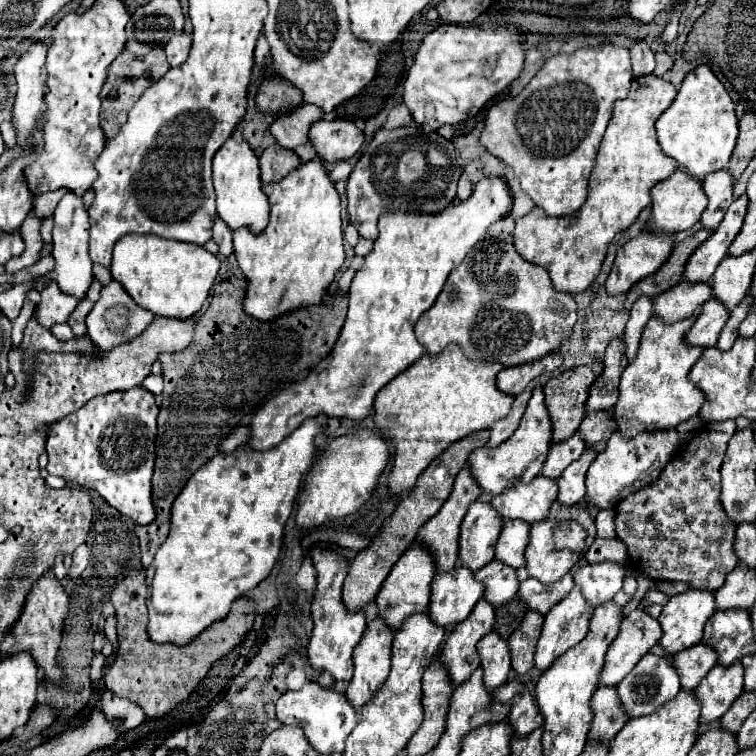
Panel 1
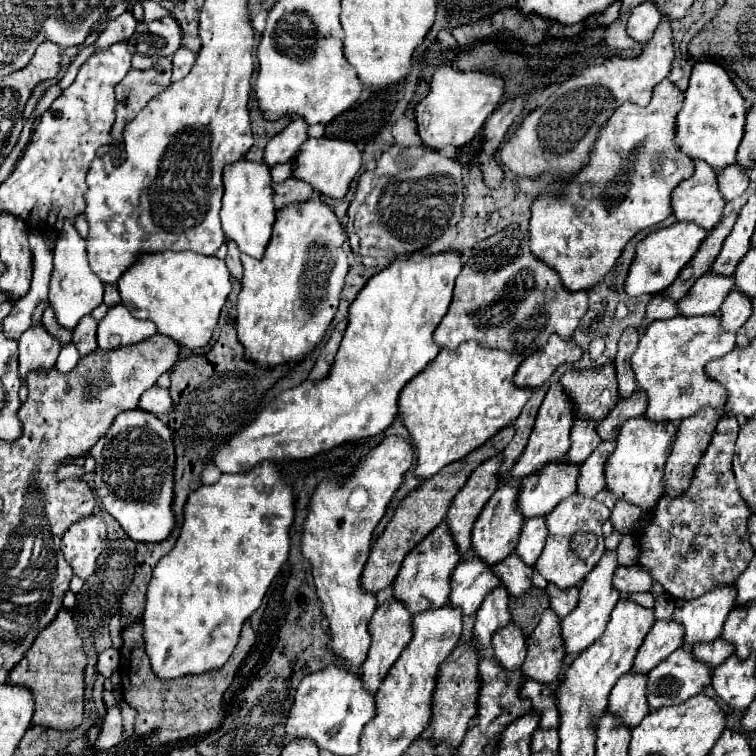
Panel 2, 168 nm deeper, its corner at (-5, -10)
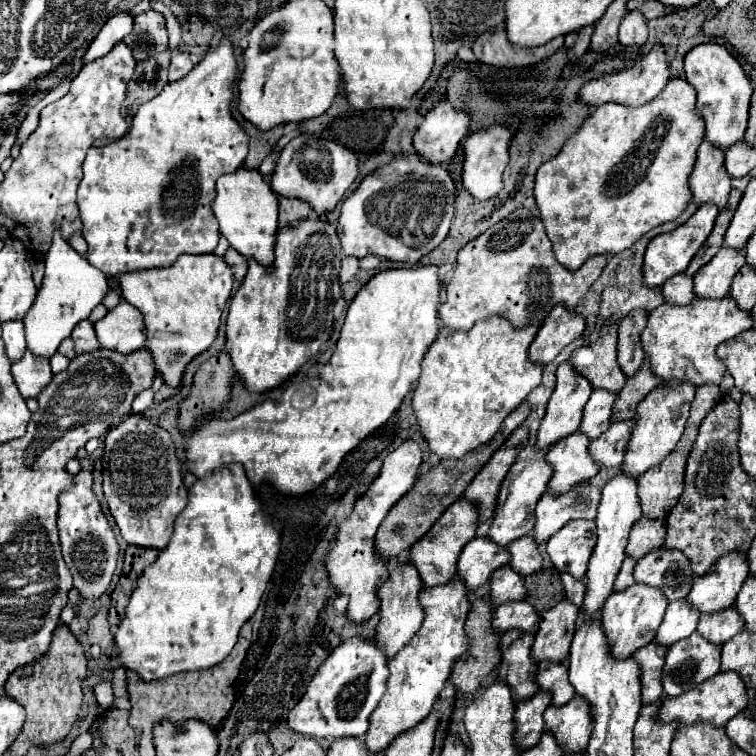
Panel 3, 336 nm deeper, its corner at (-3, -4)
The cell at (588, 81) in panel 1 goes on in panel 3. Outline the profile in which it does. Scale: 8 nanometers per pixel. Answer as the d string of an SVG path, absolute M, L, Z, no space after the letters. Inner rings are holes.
M654 44L654 48L648 54L636 58L626 68L586 82L580 88L580 92L578 92L580 94L578 96L578 104L588 106L590 110L600 106L600 104L604 104L604 102L618 102L618 104L626 104L626 106L640 106L640 104L650 102L652 98L656 98L662 92L662 88L666 86L668 80L670 80L670 70L668 70L664 46L662 44Z

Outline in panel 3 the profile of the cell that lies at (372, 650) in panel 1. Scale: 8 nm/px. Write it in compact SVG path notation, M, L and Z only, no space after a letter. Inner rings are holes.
M404 564L402 568L394 570L390 574L390 578L380 586L378 590L378 600L380 600L380 622L376 628L376 646L380 646L384 650L384 656L388 660L392 660L400 648L404 648L408 644L408 640L412 640L412 636L416 634L416 630L422 626L422 606L418 602L418 592L422 590L422 582L420 576L416 572L414 566Z

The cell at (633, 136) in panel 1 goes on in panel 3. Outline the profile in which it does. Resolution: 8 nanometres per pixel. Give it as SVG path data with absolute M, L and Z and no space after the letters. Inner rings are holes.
M670 78L666 88L648 104L628 108L602 104L566 140L560 154L544 162L534 180L534 198L540 220L552 242L554 256L570 272L598 254L616 256L630 248L642 234L668 220L676 220L690 202L688 176L696 162L696 150L704 140L704 122L696 114L696 92L682 78Z

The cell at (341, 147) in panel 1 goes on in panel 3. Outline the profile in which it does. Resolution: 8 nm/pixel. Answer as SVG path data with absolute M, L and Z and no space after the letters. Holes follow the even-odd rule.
M300 134L284 146L274 170L272 190L278 196L302 198L310 202L316 214L324 214L334 210L334 206L342 200L342 196L356 180L356 176L358 176L358 158L352 150L332 140L324 140L312 134Z

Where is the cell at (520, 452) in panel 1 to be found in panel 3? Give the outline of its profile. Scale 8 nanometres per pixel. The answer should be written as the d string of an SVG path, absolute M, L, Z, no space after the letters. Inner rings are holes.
M562 362L556 370L556 388L548 400L548 406L546 406L546 414L542 418L542 424L540 424L540 430L538 430L538 436L536 436L536 448L538 450L544 450L544 448L550 448L554 446L558 440L574 434L580 426L580 418L582 418L582 410L584 410L584 404L588 402L590 394L592 394L592 386L590 382L586 382L586 378L582 378L572 366L568 366L570 362Z

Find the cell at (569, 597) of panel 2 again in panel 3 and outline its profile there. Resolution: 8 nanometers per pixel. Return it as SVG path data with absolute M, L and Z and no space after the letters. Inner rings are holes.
M562 574L562 584L564 584L564 590L566 590L566 600L570 600L574 606L582 606L582 598L584 598L584 582L582 580L576 580L572 578L570 574Z

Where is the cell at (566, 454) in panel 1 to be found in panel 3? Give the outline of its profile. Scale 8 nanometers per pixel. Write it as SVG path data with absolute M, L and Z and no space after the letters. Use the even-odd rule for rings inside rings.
M594 390L592 392L590 400L584 406L582 424L580 424L580 432L584 436L588 436L590 440L596 440L602 432L608 430L614 398L616 396L606 392L606 390Z

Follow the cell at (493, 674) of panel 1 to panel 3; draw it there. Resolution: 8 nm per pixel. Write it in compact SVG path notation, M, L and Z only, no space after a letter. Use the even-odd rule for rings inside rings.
M524 600L506 602L496 608L492 628L496 634L504 634L508 630L520 630L522 634L536 634L538 614Z

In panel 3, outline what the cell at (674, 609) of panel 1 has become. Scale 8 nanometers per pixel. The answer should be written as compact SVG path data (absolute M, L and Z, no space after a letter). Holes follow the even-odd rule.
M726 554L712 566L712 570L708 574L694 580L692 590L686 596L686 602L692 608L696 608L700 614L718 614L718 612L732 606L732 602L736 600L736 594L740 592L740 586L744 584L746 578L748 578L748 560L746 560L746 556Z

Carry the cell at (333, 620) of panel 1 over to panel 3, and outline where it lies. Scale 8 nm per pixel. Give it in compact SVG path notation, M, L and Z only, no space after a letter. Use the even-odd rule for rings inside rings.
M404 440L394 452L390 452L384 458L380 474L374 478L370 488L354 502L350 516L338 526L334 540L330 542L330 550L324 558L328 580L340 596L350 596L346 616L356 624L370 620L378 612L376 590L388 580L386 562L380 560L374 552L374 534L388 510L414 486L420 462L422 450L414 440Z

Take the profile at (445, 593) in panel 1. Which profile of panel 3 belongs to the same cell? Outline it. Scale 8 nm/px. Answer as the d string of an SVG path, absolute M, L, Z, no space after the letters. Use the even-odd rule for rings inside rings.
M486 536L474 538L464 546L458 558L458 576L464 580L468 590L476 590L486 584L494 570L508 564L508 558L508 550Z

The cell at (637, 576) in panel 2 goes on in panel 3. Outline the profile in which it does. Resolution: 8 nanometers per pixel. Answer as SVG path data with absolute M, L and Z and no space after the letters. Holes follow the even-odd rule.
M652 550L636 562L634 580L660 588L668 600L680 600L690 592L692 586L690 562L678 550Z

